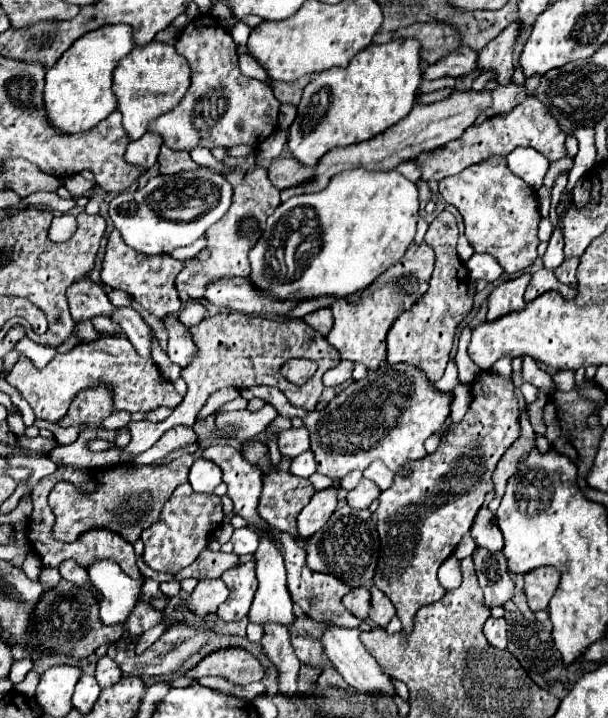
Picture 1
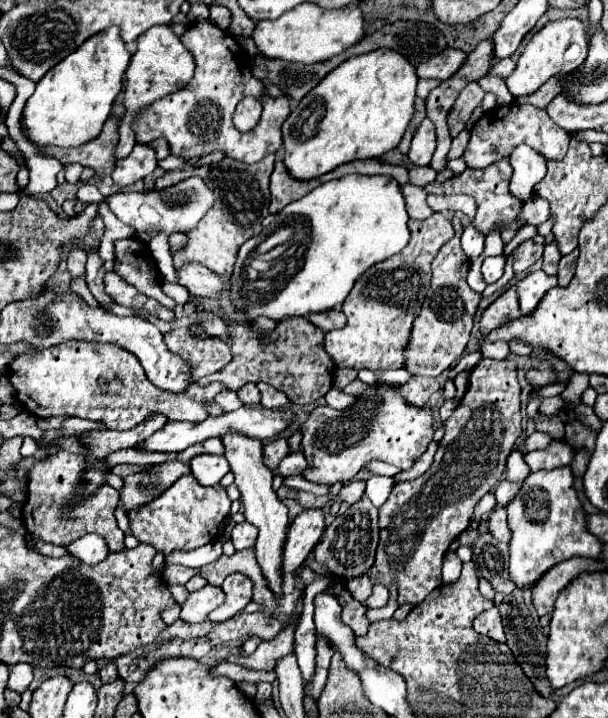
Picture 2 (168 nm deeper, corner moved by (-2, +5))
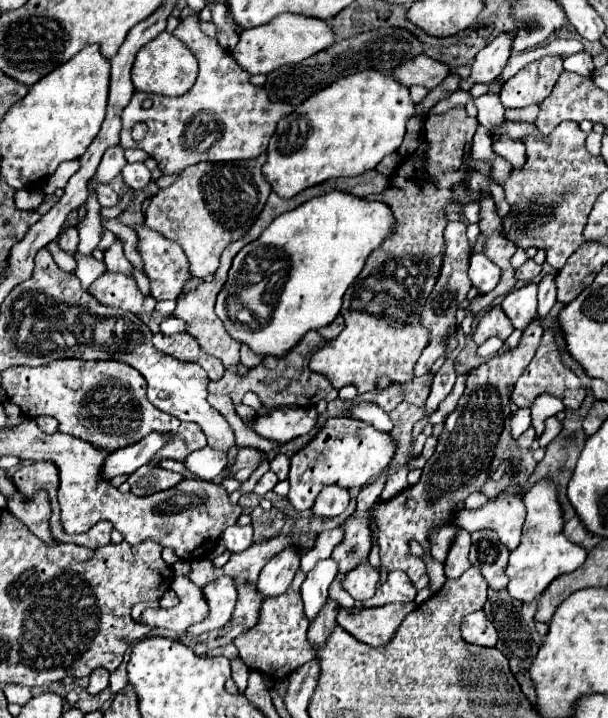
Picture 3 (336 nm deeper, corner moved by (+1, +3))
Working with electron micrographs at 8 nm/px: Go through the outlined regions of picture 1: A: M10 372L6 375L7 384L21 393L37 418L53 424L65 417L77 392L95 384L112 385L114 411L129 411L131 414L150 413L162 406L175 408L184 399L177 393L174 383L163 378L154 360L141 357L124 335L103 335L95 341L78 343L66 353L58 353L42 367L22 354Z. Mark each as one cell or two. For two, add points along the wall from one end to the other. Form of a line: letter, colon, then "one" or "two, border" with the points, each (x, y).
A: one

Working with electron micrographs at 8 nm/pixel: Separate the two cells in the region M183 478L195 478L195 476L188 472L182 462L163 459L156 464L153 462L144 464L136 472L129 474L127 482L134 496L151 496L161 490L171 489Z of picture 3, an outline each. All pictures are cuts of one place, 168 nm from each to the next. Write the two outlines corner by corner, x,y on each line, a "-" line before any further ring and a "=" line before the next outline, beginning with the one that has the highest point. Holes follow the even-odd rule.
163,459
160,460
160,462
157,462
156,464
157,466
161,466
161,468
170,470
171,472
177,472
177,474
184,476
184,478
195,478
195,476
188,472
187,468
180,461
=
151,462
129,474
127,482
131,486
131,493
134,496
151,496
161,490
171,489
183,478
184,476
177,472
171,472

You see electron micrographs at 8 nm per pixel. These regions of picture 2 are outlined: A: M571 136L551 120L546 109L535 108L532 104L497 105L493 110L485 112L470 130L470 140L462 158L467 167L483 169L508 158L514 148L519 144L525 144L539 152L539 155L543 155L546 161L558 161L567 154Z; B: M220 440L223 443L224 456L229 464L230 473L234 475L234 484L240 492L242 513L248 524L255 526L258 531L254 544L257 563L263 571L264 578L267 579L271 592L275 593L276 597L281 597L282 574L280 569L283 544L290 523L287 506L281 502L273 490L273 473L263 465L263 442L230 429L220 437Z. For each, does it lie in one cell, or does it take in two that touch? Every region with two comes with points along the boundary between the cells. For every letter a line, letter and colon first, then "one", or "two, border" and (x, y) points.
A: one
B: one

